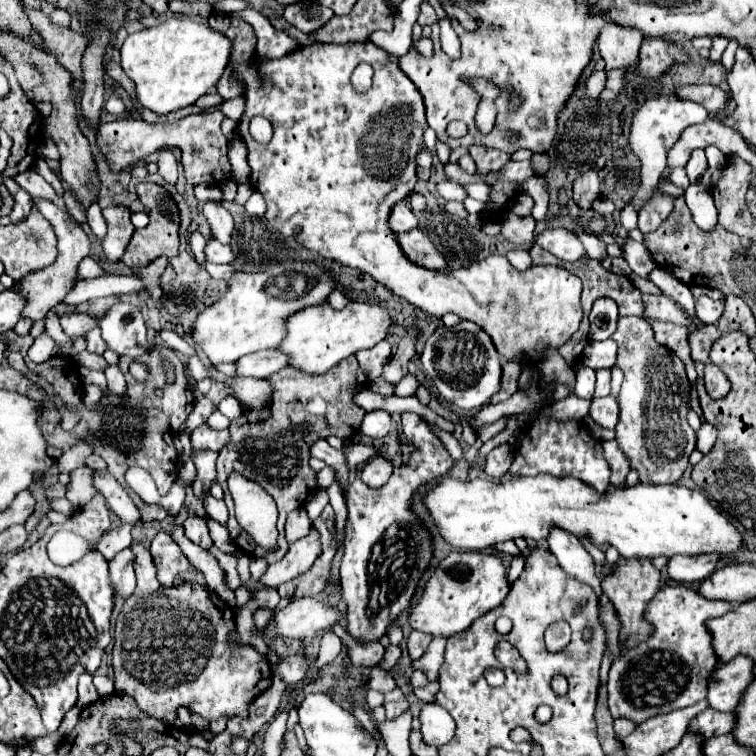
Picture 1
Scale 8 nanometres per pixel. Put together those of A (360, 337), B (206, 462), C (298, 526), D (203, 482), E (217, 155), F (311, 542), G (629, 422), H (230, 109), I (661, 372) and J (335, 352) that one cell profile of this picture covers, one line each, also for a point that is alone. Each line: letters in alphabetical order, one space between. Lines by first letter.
A J
B D
C
E
F
G I
H

